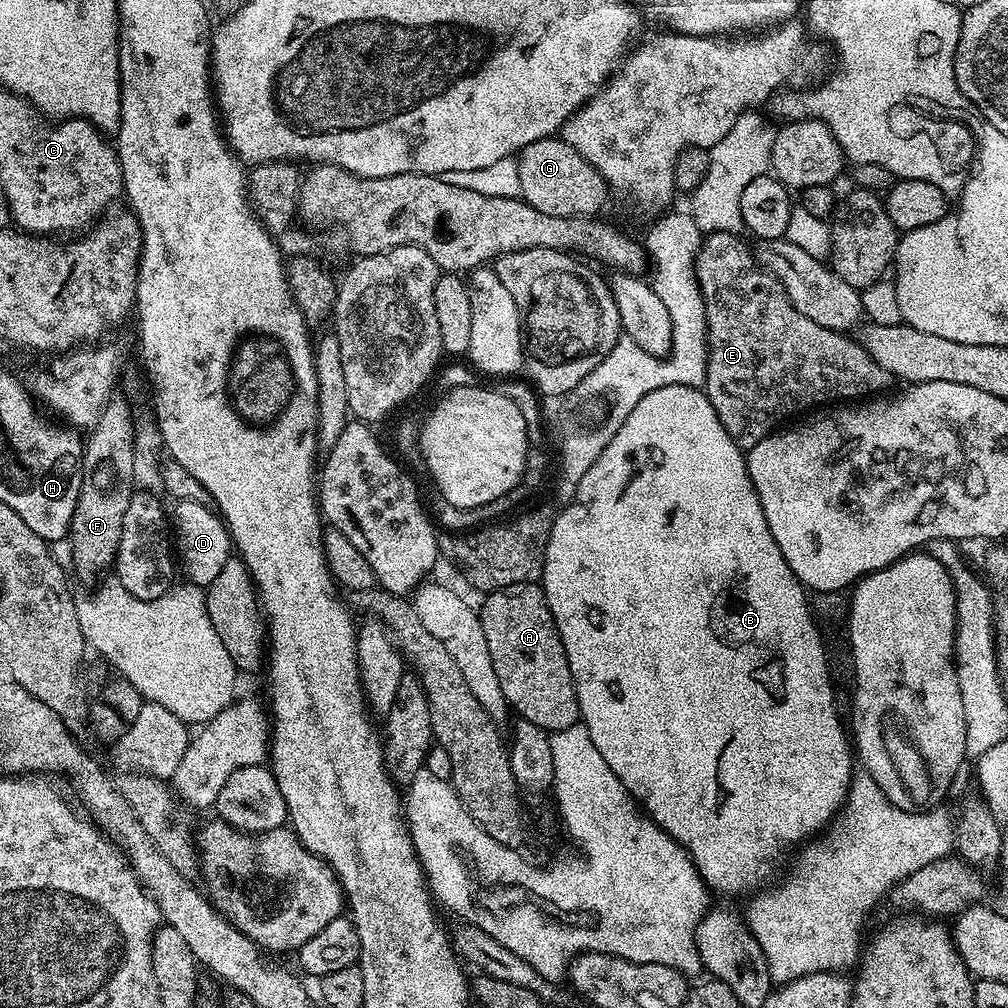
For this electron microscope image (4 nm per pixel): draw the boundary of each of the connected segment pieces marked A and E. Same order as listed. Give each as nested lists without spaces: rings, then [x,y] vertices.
[[[525,582],[498,588],[483,599],[484,605],[478,608],[482,631],[509,709],[519,719],[534,722],[549,734],[574,726],[580,720],[578,694],[543,587]]]
[[[735,231],[707,233],[696,255],[695,265],[696,280],[700,284],[708,318],[708,365],[702,388],[733,442],[741,450],[747,450],[785,422],[817,406],[829,402],[856,402],[887,393],[891,389],[888,387],[894,384],[890,370],[878,366],[878,362],[874,362],[874,358],[870,358],[851,335],[818,326],[818,322],[810,322],[806,314],[798,314],[782,282],[757,262],[750,244],[737,236]]]

